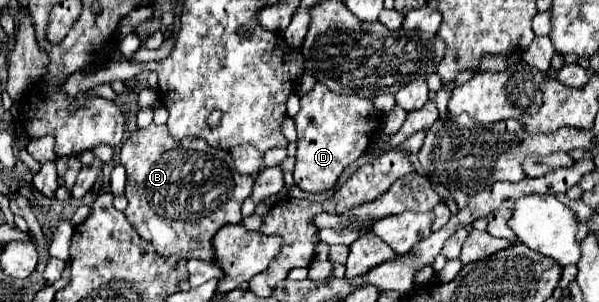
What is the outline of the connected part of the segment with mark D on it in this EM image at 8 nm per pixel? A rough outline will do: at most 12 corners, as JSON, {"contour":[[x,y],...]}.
{"contour":[[300,98],[294,184],[326,192],[370,148],[372,100]]}

